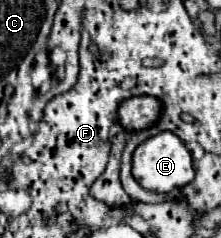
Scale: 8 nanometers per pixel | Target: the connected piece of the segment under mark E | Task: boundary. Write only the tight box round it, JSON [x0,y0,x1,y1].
[133,131,193,193]

